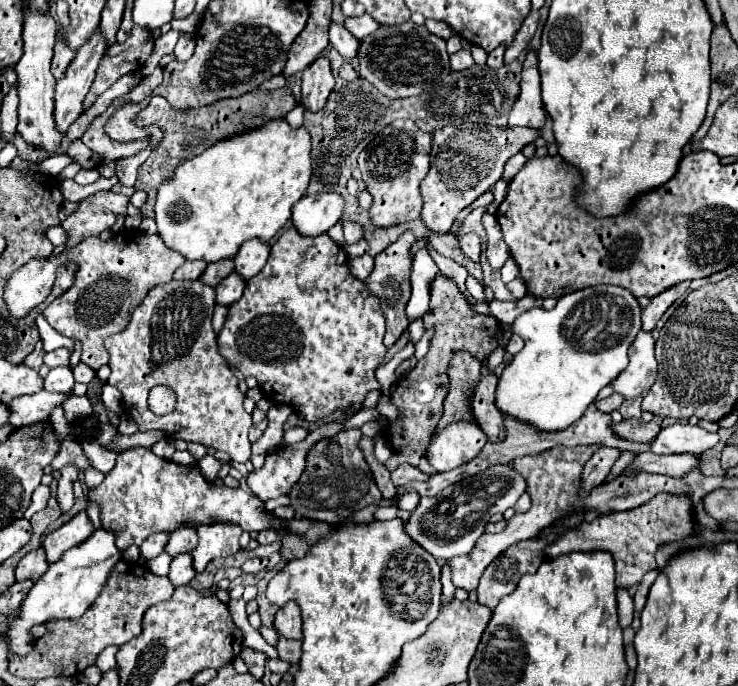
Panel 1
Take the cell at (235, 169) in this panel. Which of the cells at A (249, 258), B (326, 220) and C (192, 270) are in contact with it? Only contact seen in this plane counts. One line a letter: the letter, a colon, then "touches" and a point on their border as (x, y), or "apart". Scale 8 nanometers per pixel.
A: touches (249, 239)
B: touches (293, 205)
C: touches (197, 259)

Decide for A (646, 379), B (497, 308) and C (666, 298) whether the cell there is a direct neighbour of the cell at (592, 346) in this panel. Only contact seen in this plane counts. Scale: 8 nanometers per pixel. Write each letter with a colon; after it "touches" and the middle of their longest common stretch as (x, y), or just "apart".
A: touches (627, 356)
B: touches (526, 311)
C: touches (641, 319)

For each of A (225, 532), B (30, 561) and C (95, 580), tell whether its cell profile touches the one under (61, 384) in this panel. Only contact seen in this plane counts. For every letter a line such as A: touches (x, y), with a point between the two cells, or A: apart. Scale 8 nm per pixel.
A: apart
B: apart
C: apart

